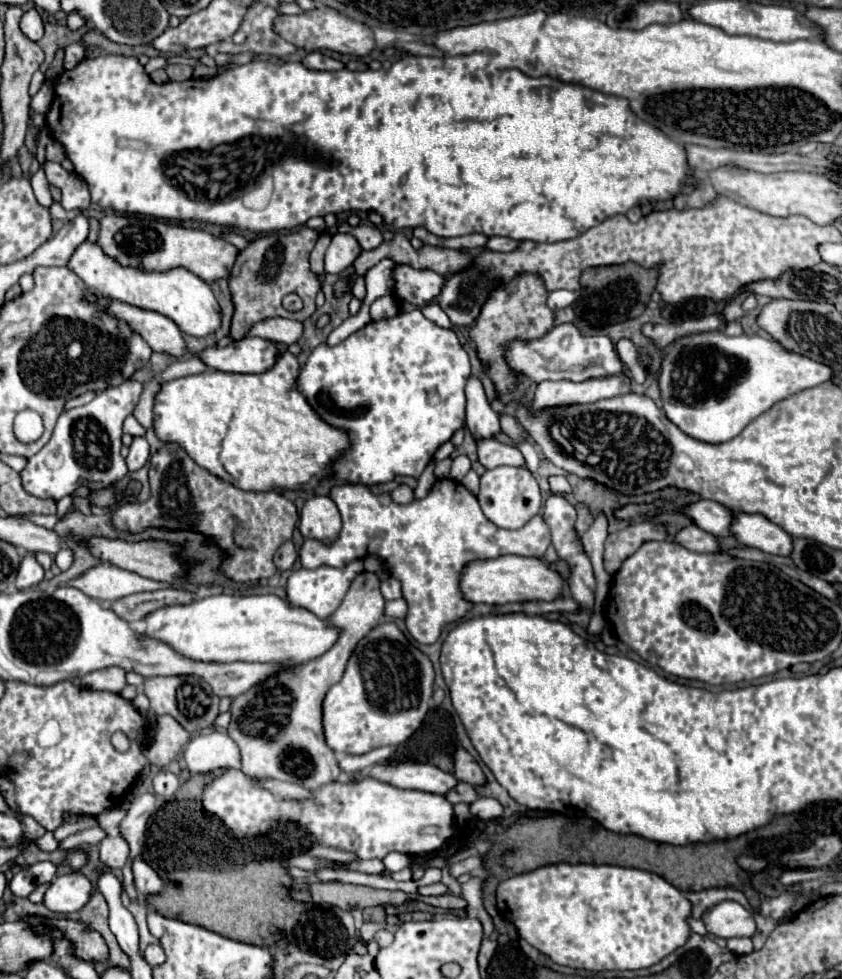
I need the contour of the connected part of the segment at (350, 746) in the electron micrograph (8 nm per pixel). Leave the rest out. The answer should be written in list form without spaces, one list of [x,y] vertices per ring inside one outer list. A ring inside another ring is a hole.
[[[381,622],[355,646],[343,678],[323,702],[325,740],[335,752],[365,754],[379,746],[405,742],[429,712],[433,696],[433,664],[413,646],[395,622]]]

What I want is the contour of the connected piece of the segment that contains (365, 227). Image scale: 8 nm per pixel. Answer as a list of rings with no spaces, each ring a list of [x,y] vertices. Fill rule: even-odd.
[[[342,223],[338,225],[337,232],[353,234],[363,250],[373,250],[373,248],[377,248],[383,242],[381,231],[373,224],[360,223],[352,227],[348,223]]]

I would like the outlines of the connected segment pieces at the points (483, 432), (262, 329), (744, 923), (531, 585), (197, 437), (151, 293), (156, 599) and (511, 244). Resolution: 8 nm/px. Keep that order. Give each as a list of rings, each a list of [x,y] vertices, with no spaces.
[[[477,378],[467,380],[465,388],[467,396],[467,428],[475,440],[479,438],[495,438],[501,432],[499,416],[493,412],[491,404],[485,398],[483,386]]]
[[[265,318],[259,320],[257,324],[253,324],[247,330],[247,338],[249,336],[261,336],[261,338],[269,338],[269,340],[277,340],[283,344],[295,344],[301,338],[304,326],[301,322],[295,320],[287,320],[287,318]]]
[[[719,902],[705,910],[701,920],[705,922],[707,932],[719,938],[751,938],[757,932],[753,914],[745,910],[739,902]]]
[[[497,556],[489,560],[473,560],[463,566],[459,588],[465,600],[473,604],[491,604],[503,606],[509,602],[529,602],[529,600],[553,600],[563,590],[563,580],[557,572],[553,572],[539,558],[523,558],[523,556]]]
[[[285,352],[281,360],[263,374],[227,374],[213,370],[163,382],[153,404],[155,436],[161,442],[181,446],[201,468],[241,490],[297,490],[297,484],[301,488],[315,488],[329,476],[325,464],[345,448],[345,440],[349,438],[345,432],[337,432],[337,428],[329,428],[329,424],[321,424],[321,420],[313,416],[313,408],[309,408],[305,398],[293,388],[297,372],[297,358]]]
[[[83,242],[67,266],[99,294],[169,316],[179,326],[179,330],[189,336],[207,336],[221,326],[221,308],[209,284],[185,268],[173,268],[169,272],[141,272],[135,268],[121,268],[121,264],[109,260],[109,256],[105,256],[93,242]]]
[[[155,590],[155,592],[131,594],[131,596],[125,596],[121,600],[115,600],[111,604],[111,610],[119,618],[123,618],[127,622],[133,622],[133,620],[145,618],[147,614],[155,612],[161,606],[167,606],[167,604],[187,604],[189,600],[193,600],[191,594],[183,592],[183,590]]]
[[[489,236],[485,248],[489,250],[495,250],[495,252],[511,252],[513,248],[517,248],[517,240],[509,240],[509,238],[503,238],[503,236]]]

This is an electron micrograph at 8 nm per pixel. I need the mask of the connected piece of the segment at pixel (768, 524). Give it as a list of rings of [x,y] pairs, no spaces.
[[[739,512],[737,520],[733,520],[733,536],[739,544],[759,548],[767,554],[791,556],[793,552],[793,538],[761,514]]]

